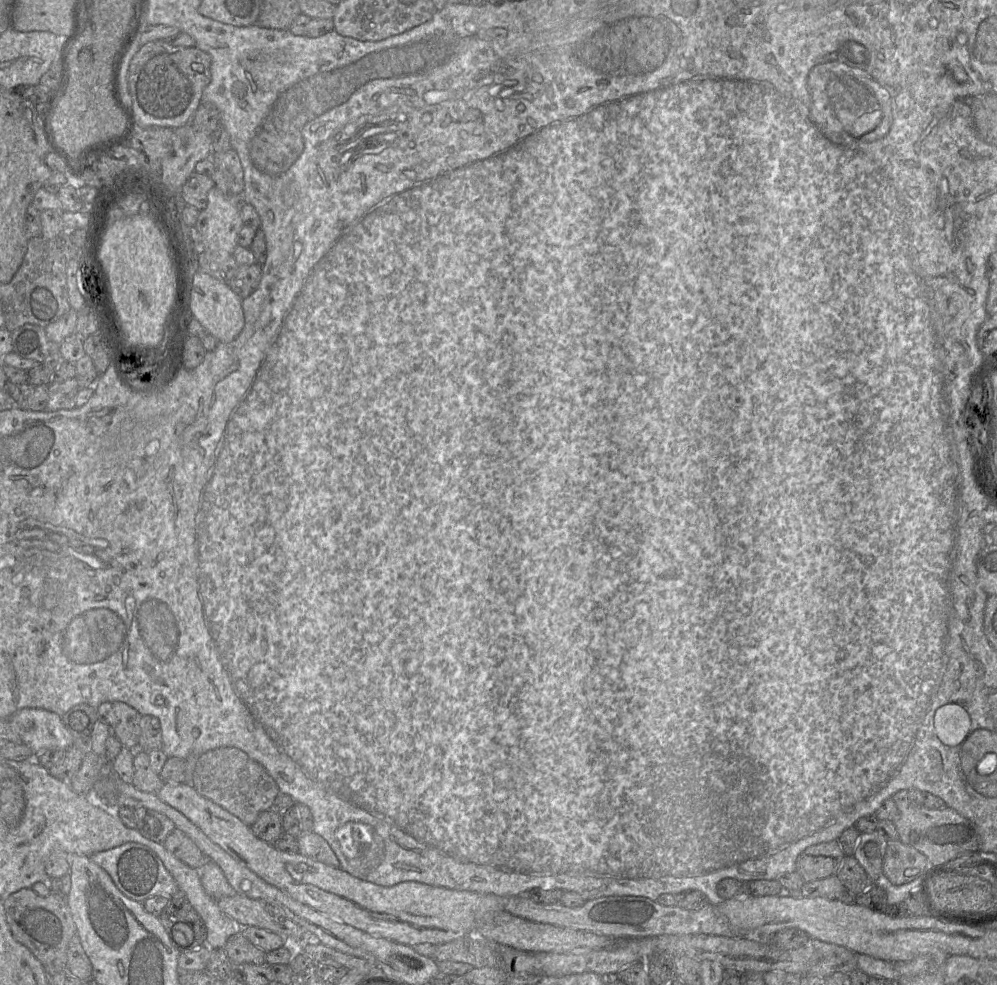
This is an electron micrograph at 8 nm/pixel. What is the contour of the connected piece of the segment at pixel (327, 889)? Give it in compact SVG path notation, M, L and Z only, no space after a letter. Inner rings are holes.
M164 783L157 795L162 801L185 815L214 843L267 883L329 917L375 936L409 946L443 944L467 934L477 934L479 937L483 937L483 928L492 925L495 922L495 916L505 908L505 898L494 894L452 890L416 881L381 886L354 877L340 867L326 865L300 853L281 851L273 844L258 838L251 827L237 816L201 795L192 783Z

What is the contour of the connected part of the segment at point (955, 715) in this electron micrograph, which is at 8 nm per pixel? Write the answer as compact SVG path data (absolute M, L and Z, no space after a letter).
M948 703L936 710L934 726L943 744L956 746L962 745L968 736L971 720L968 712L961 705Z

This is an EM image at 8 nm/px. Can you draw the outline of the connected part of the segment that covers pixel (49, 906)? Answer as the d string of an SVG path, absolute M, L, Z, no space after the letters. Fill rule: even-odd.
M24 888L9 895L3 907L16 941L27 947L42 965L66 967L67 949L76 927L65 897L57 894L42 897L31 888Z

